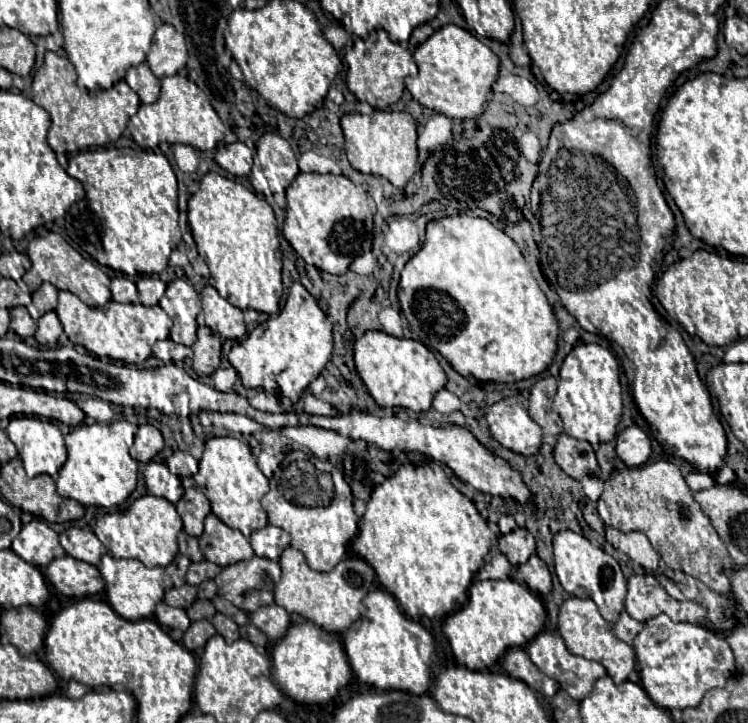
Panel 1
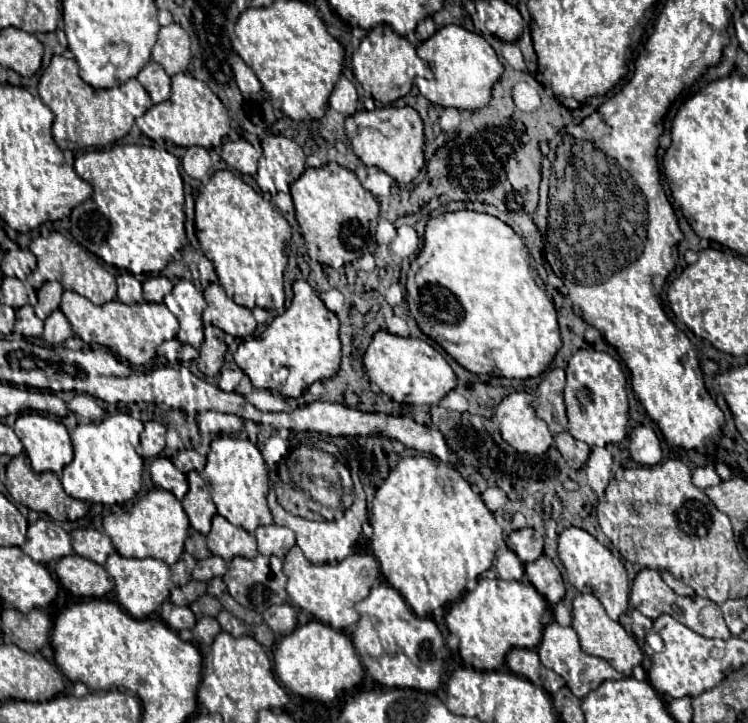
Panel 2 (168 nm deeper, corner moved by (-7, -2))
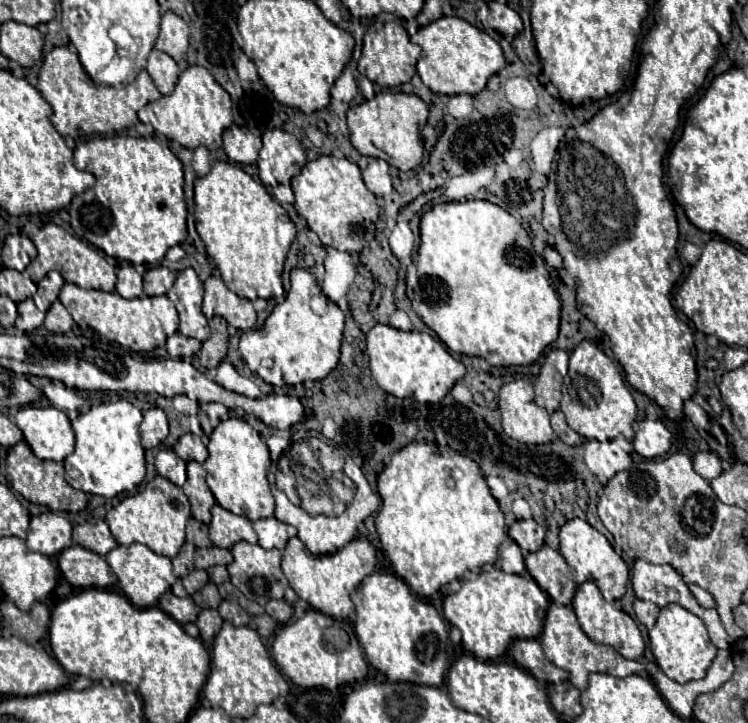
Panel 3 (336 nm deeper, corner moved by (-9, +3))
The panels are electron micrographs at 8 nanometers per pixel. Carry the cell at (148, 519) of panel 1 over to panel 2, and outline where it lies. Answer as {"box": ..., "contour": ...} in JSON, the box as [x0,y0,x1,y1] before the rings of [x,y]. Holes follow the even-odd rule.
{"box":[104,489,188,565],"contour":[[[154,489],[128,511],[112,513],[104,519],[104,533],[110,537],[114,549],[124,557],[154,557],[172,565],[184,551],[184,541],[188,535],[188,517],[182,503],[166,489]]]}

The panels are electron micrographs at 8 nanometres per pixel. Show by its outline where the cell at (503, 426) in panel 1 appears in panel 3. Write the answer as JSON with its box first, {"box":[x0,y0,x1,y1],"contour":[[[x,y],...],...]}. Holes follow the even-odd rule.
{"box":[498,380,554,444],"contour":[[[514,380],[510,384],[504,384],[500,388],[500,396],[498,396],[498,408],[502,412],[502,428],[504,432],[514,438],[520,444],[544,444],[550,442],[554,438],[552,426],[550,426],[550,414],[536,406],[534,402],[534,388],[530,382],[526,380]]]}

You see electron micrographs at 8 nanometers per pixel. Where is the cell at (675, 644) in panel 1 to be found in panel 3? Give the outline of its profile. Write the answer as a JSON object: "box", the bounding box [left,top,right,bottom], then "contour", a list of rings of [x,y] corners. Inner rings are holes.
{"box":[650,604,716,684],"contour":[[[676,604],[660,610],[656,624],[650,630],[650,650],[662,672],[678,684],[686,684],[690,680],[702,680],[706,676],[706,670],[716,658],[716,646],[710,642],[704,622]]]}

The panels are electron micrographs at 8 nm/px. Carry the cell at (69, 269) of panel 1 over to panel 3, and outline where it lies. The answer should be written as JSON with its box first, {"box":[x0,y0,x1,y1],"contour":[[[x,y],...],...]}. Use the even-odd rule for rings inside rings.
{"box":[24,223,116,292],"contour":[[[46,223],[42,226],[32,242],[37,249],[36,258],[27,266],[24,276],[27,275],[33,282],[38,283],[50,270],[58,270],[62,278],[68,284],[76,284],[80,288],[94,288],[94,290],[104,290],[112,292],[116,286],[116,270],[106,262],[106,258],[92,245],[89,246],[85,240],[78,240],[64,228],[56,226],[54,223]]]}

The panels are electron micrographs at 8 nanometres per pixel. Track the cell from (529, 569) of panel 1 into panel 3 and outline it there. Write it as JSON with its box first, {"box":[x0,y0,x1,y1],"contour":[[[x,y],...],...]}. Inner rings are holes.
{"box":[526,546,576,606],"contour":[[[542,546],[538,552],[526,556],[526,570],[552,602],[566,606],[572,602],[576,584],[560,552],[552,550],[550,546]]]}

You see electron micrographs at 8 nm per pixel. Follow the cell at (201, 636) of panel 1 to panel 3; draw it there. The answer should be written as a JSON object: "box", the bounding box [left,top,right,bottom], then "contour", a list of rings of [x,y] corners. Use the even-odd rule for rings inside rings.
{"box":[196,610,222,642],"contour":[[[202,610],[198,614],[198,620],[196,620],[196,626],[200,630],[200,638],[204,642],[212,642],[214,636],[220,632],[220,626],[222,626],[222,618],[218,614],[218,610]]]}

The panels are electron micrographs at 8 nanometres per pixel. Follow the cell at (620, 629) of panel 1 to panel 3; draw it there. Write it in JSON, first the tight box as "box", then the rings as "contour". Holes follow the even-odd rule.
{"box":[634,600,660,628],"contour":[[[636,600],[634,602],[634,612],[636,612],[636,618],[640,624],[644,624],[646,628],[652,628],[654,622],[656,622],[656,616],[660,612],[660,608],[652,602],[644,602],[644,600]]]}

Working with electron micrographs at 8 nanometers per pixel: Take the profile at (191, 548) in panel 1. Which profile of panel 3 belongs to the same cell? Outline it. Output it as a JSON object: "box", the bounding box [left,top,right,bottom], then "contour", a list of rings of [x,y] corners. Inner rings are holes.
{"box":[186,518,212,548],"contour":[[[194,518],[188,520],[186,540],[190,544],[194,544],[196,548],[208,548],[208,546],[212,546],[212,542],[208,538],[208,526],[202,524],[202,522],[198,522],[198,520],[194,520]]]}

